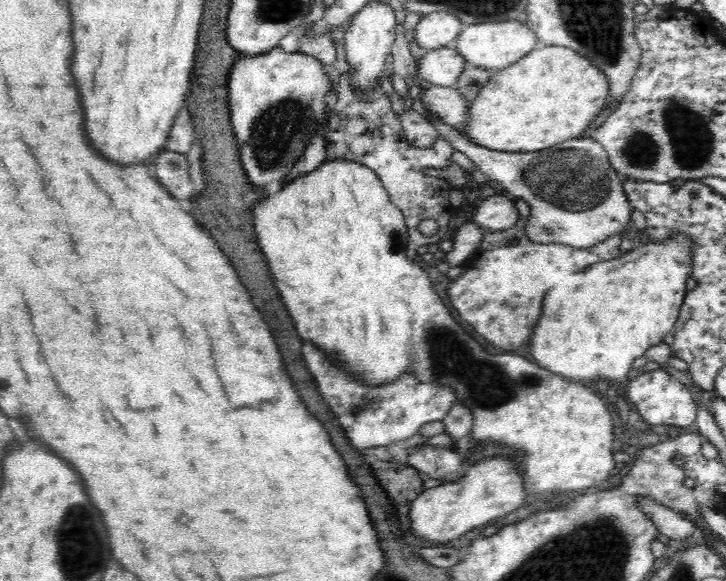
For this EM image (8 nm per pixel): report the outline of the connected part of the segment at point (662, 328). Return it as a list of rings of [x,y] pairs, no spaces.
[[[674,234],[670,240],[639,241],[634,250],[618,258],[572,273],[544,298],[544,314],[527,344],[532,346],[530,360],[570,381],[582,383],[602,377],[618,385],[626,382],[634,360],[644,356],[652,345],[670,338],[687,294],[686,284],[692,268],[693,241],[686,234]]]

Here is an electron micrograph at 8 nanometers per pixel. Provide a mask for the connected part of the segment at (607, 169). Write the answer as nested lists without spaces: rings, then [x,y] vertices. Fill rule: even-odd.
[[[426,113],[425,118],[435,126],[440,137],[466,154],[498,188],[530,205],[525,234],[532,242],[590,248],[616,234],[622,236],[633,220],[636,211],[627,199],[623,179],[612,168],[604,147],[592,137],[572,138],[549,146],[544,152],[497,151],[474,143],[462,128],[443,123],[437,116]]]

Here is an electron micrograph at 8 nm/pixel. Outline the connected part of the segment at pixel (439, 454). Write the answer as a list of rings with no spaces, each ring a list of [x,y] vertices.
[[[418,445],[414,452],[407,456],[410,467],[425,472],[434,480],[443,483],[455,481],[463,475],[466,464],[454,448]]]

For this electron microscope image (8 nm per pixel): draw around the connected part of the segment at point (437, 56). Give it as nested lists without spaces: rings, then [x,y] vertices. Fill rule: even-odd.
[[[454,44],[446,45],[424,53],[418,60],[418,76],[436,86],[452,87],[458,82],[466,63]]]

